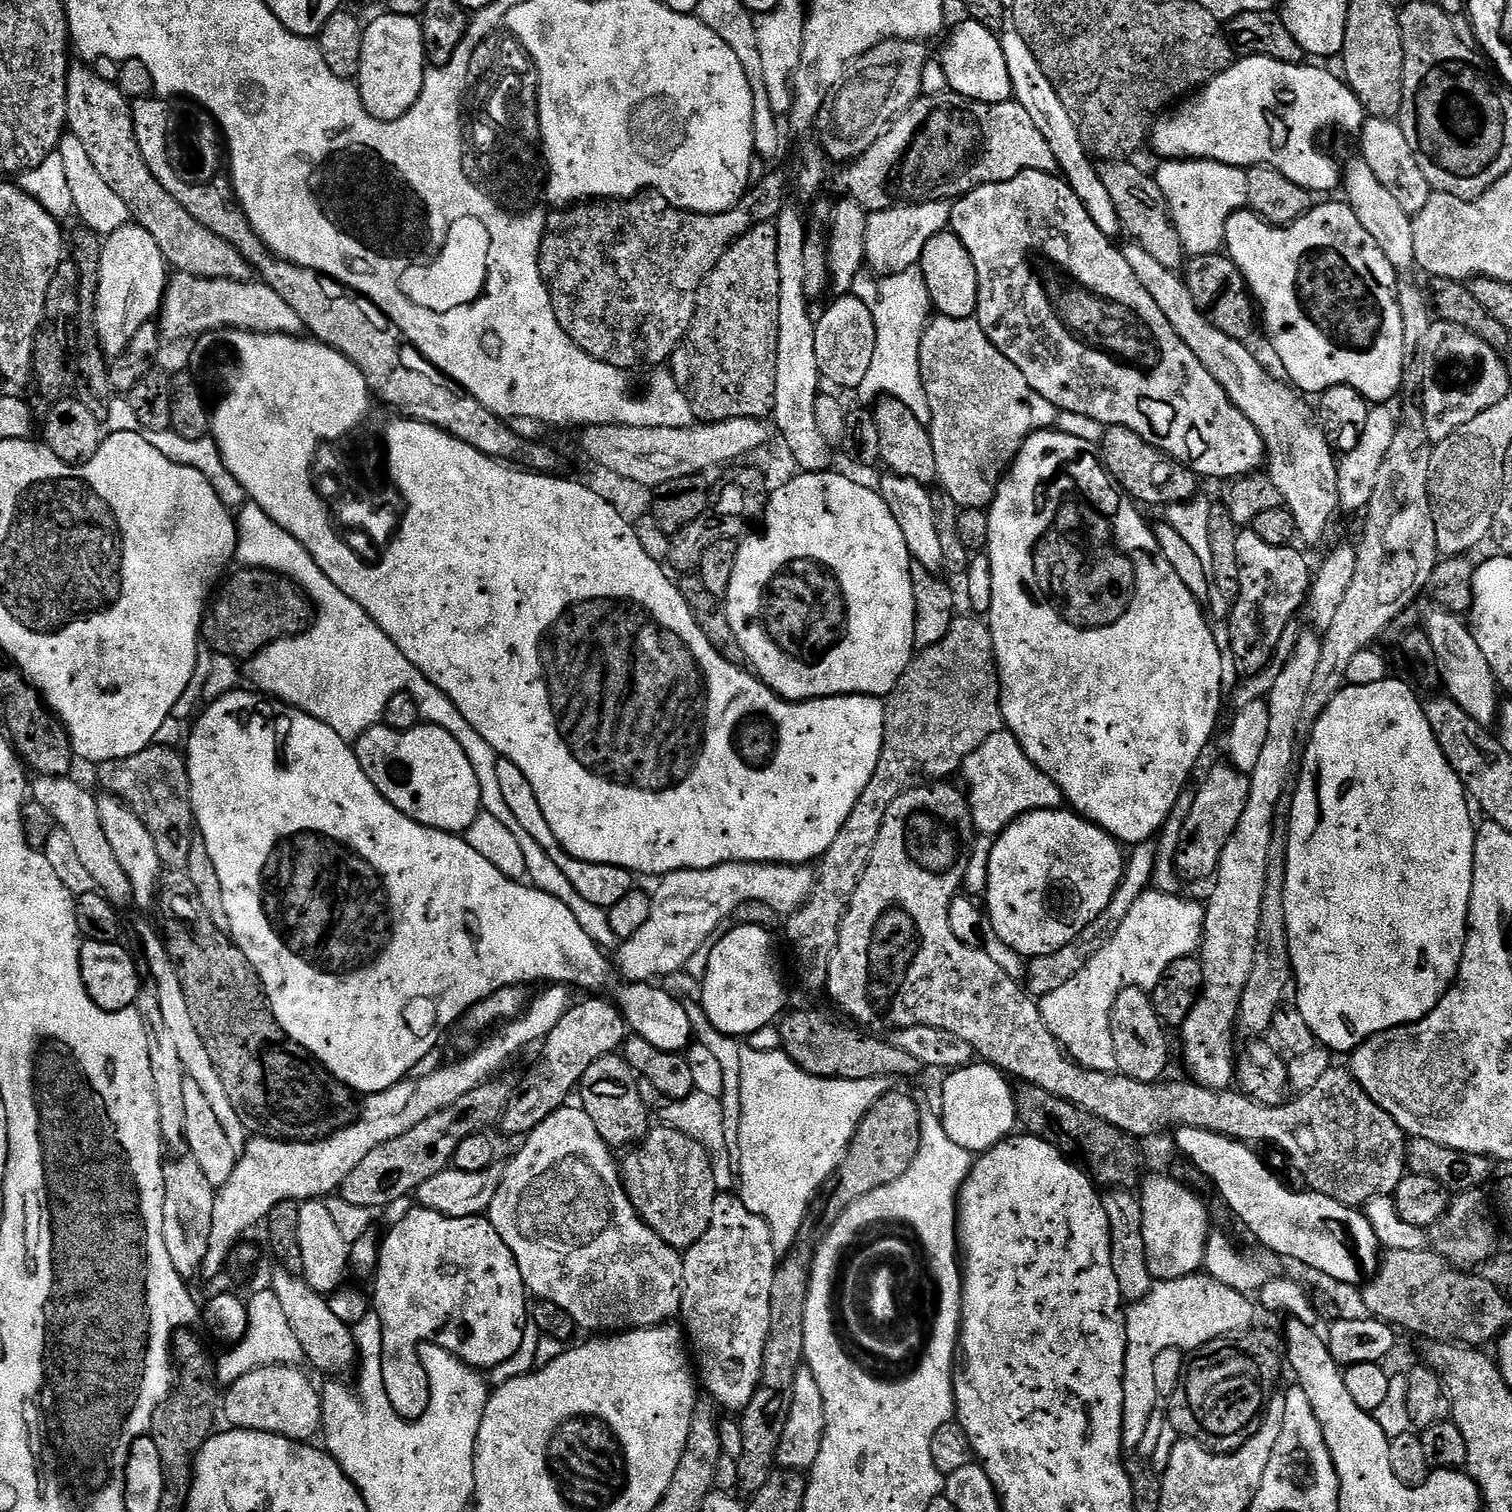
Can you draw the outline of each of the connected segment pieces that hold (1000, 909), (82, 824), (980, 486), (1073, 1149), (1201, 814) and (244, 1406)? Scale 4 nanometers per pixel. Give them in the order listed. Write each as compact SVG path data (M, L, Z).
M1063 807L1022 814L991 844L986 920L991 935L993 932L1007 951L1017 952L1025 958L1054 954L1062 950L1062 946L1074 942L1074 938L1078 938L1078 934L1082 934L1082 930L1086 930L1086 926L1110 906L1110 898L1114 898L1120 889L1120 880L1124 876L1126 852L1120 841L1091 820Z
M36 776L30 784L30 796L50 813L50 818L58 828L66 830L86 870L94 877L96 887L103 896L117 906L123 906L132 900L130 878L126 878L126 870L122 870L114 850L106 838L106 830L102 828L102 818L98 814L98 799L91 796L78 781L68 776Z
M937 315L929 319L920 347L920 369L932 411L930 431L934 442L934 462L938 462L936 480L939 487L950 498L954 498L957 508L961 510L987 509L996 496L996 488L1004 479L1004 473L1011 468L1026 438L1034 431L1034 393L1026 378L1022 378L1022 370L1018 370L1010 358L1002 355L994 342L990 342L990 338L986 338L982 326L975 318L967 320Z
M1020 1082L1014 1089L1016 1119L1022 1128L1024 1124L1023 1131L1053 1144L1076 1167L1084 1169L1097 1185L1105 1184L1103 1187L1108 1190L1132 1190L1145 1179L1144 1152L1137 1137L1033 1084Z
M1231 762L1216 764L1204 776L1200 788L1195 789L1196 798L1194 806L1190 808L1190 818L1184 820L1182 834L1180 835L1180 845L1176 851L1176 871L1180 873L1185 881L1188 880L1208 880L1215 877L1222 858L1222 850L1226 850L1226 842L1238 830L1238 821L1242 819L1242 814L1246 811L1246 802L1250 798L1250 786L1252 781L1249 773L1239 772Z
M275 1364L254 1370L246 1374L233 1384L227 1385L225 1394L222 1396L222 1416L229 1420L232 1428L244 1428L255 1432L269 1432L285 1436L291 1440L301 1442L311 1441L312 1435L319 1433L322 1428L320 1418L320 1392L312 1385L312 1380L301 1369L287 1364Z

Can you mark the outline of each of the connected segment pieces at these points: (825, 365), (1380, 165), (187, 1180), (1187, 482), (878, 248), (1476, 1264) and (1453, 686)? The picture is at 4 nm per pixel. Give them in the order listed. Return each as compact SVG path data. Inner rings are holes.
M851 294L836 298L826 312L817 319L814 346L817 351L821 377L828 383L846 390L858 390L874 360L877 330L869 307Z
M1368 116L1358 133L1360 139L1359 155L1363 158L1370 170L1374 170L1374 178L1394 194L1394 199L1402 210L1415 214L1426 206L1434 189L1426 182L1426 174L1418 167L1418 158L1414 158L1414 150L1410 150L1410 142L1406 142L1406 134L1402 134L1396 120L1374 118Z
M188 1154L185 1160L176 1160L164 1165L164 1205L162 1206L162 1238L166 1241L166 1251L170 1254L170 1262L174 1262L174 1270L186 1282L192 1282L201 1275L204 1259L210 1250L210 1238L214 1226L214 1202L216 1193L210 1182L206 1182L206 1174L202 1174L202 1166Z
M1105 427L1104 438L1098 445L1098 452L1104 461L1104 467L1108 469L1109 476L1127 495L1132 497L1133 501L1141 505L1184 504L1197 495L1198 477L1196 473L1186 465L1179 464L1174 457L1150 446L1146 438L1138 438L1134 430Z
M931 200L925 204L900 204L896 208L871 213L864 235L867 267L876 276L892 276L895 272L917 267L926 242L945 231L951 219L952 209L946 200Z
M1473 1190L1453 1195L1446 1214L1430 1229L1431 1247L1456 1268L1475 1270L1497 1255L1502 1228L1490 1203L1489 1193L1488 1196L1486 1193L1484 1190Z
M1435 610L1428 616L1428 621L1422 624L1423 631L1428 633L1430 646L1434 646L1435 661L1438 662L1440 681L1445 693L1458 702L1466 714L1474 718L1480 725L1490 728L1495 725L1499 715L1500 688L1496 676L1490 670L1486 654L1474 642L1471 627L1464 624L1455 612Z

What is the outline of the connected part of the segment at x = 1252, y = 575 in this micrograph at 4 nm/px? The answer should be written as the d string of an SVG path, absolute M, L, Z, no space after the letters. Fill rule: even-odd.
M1251 530L1238 531L1238 570L1240 589L1226 627L1232 639L1234 666L1241 676L1250 677L1271 665L1282 634L1293 627L1296 611L1305 607L1314 572L1296 546L1270 546Z

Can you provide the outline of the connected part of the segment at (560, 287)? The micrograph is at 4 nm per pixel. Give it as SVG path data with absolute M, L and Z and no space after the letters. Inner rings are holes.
M778 173L758 180L728 212L687 212L651 190L622 200L580 202L553 211L540 244L540 273L564 333L583 352L615 368L651 369L663 365L663 360L671 361L672 353L692 325L696 295L714 266L718 266L722 254L754 226L773 223L785 206L784 180Z

